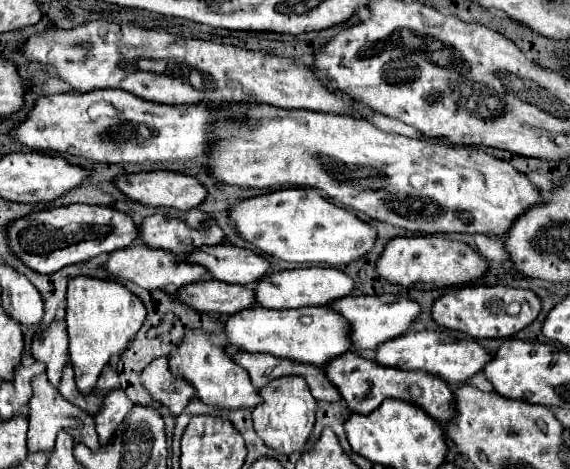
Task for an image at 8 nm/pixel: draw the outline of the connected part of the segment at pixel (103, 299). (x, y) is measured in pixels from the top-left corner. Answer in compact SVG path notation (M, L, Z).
M73 277L67 287L67 333L69 333L69 361L75 371L79 393L89 395L101 371L115 357L121 357L131 339L145 321L143 303L115 281L101 281L91 277Z

